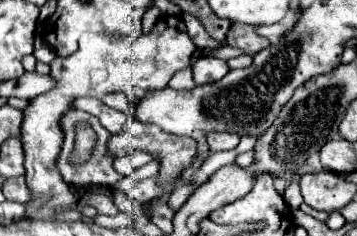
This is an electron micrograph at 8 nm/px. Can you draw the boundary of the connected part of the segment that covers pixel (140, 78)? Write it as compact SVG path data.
M162 16L150 34L140 38L110 40L106 34L86 34L80 38L80 48L70 58L56 58L50 68L50 76L58 86L42 96L36 96L24 110L22 120L22 148L26 184L32 200L26 204L28 220L52 220L56 214L70 210L78 204L78 198L68 190L62 176L56 170L56 156L62 146L62 132L58 128L60 116L72 108L72 100L78 96L102 98L110 92L126 92L132 98L142 98L150 90L162 90L168 86L174 72L190 66L190 54L196 50L192 38L186 34L186 26L180 16Z

